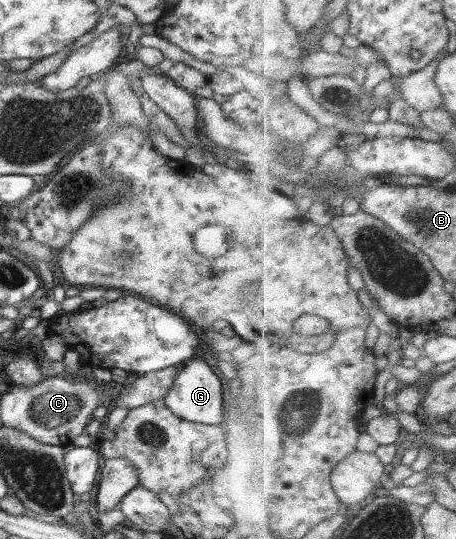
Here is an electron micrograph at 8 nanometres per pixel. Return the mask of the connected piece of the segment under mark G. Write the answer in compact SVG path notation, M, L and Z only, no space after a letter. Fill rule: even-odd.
M192 359L181 365L174 376L172 387L163 399L166 407L180 416L184 421L201 423L204 425L218 425L224 420L224 400L222 399L222 384L220 378L202 359Z

